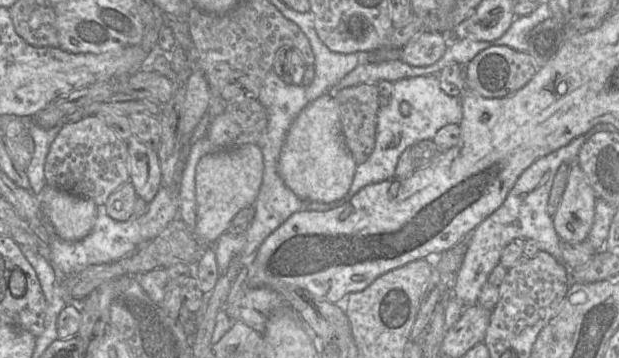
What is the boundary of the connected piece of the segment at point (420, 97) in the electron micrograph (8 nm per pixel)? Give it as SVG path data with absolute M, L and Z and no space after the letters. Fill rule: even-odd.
M438 75L417 76L393 83L390 104L380 107L377 113L375 146L368 159L357 165L348 193L330 203L305 201L303 211L329 211L349 201L363 187L395 177L395 170L401 154L422 140L432 140L439 129L448 124L460 124L463 110L460 97L447 95L440 87ZM408 102L410 113L403 116L400 104Z

